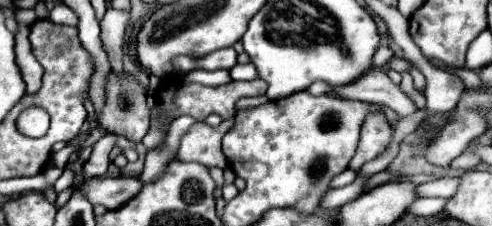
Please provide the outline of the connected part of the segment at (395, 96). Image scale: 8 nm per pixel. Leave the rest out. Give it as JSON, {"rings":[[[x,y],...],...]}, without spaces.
{"rings":[[[372,65],[372,69],[368,69],[368,73],[364,73],[364,77],[352,81],[352,85],[336,87],[336,85],[328,85],[326,81],[316,81],[308,87],[308,91],[312,95],[336,93],[346,99],[358,99],[358,101],[386,105],[402,117],[408,117],[414,111],[418,111],[416,105],[410,101],[410,97],[404,95],[402,89],[390,81],[390,77],[384,73],[384,69],[376,67],[376,65]]]}

